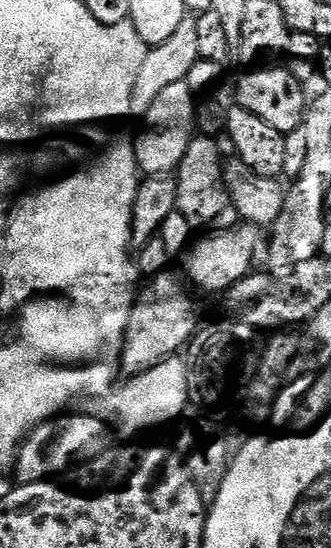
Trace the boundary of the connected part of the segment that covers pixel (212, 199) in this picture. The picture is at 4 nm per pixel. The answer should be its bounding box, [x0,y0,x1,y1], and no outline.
[159,135,238,256]

